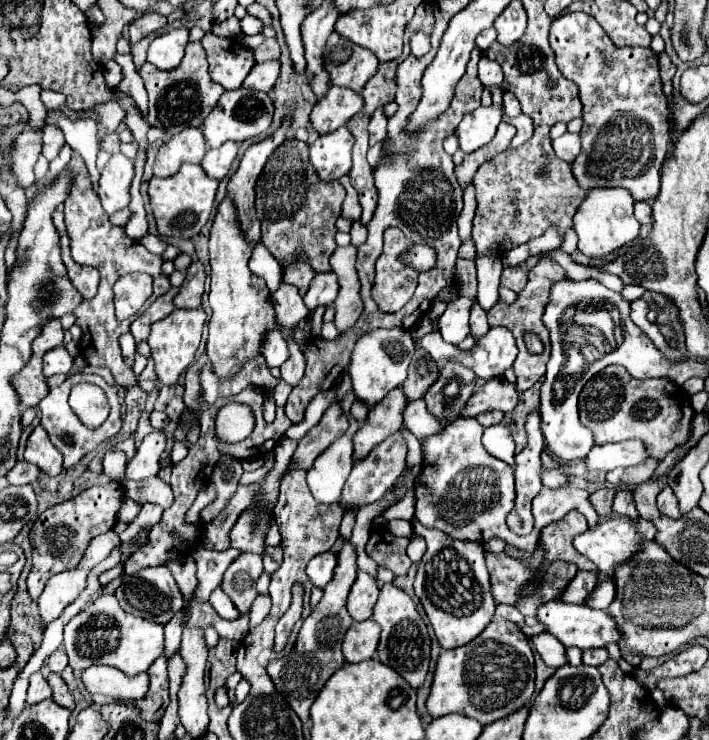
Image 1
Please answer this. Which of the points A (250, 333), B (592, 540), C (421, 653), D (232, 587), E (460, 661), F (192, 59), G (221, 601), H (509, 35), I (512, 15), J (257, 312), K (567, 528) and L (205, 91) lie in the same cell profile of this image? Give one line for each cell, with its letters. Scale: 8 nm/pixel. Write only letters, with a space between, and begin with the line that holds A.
A J
B
C
D
E
F L
G
H I
K

